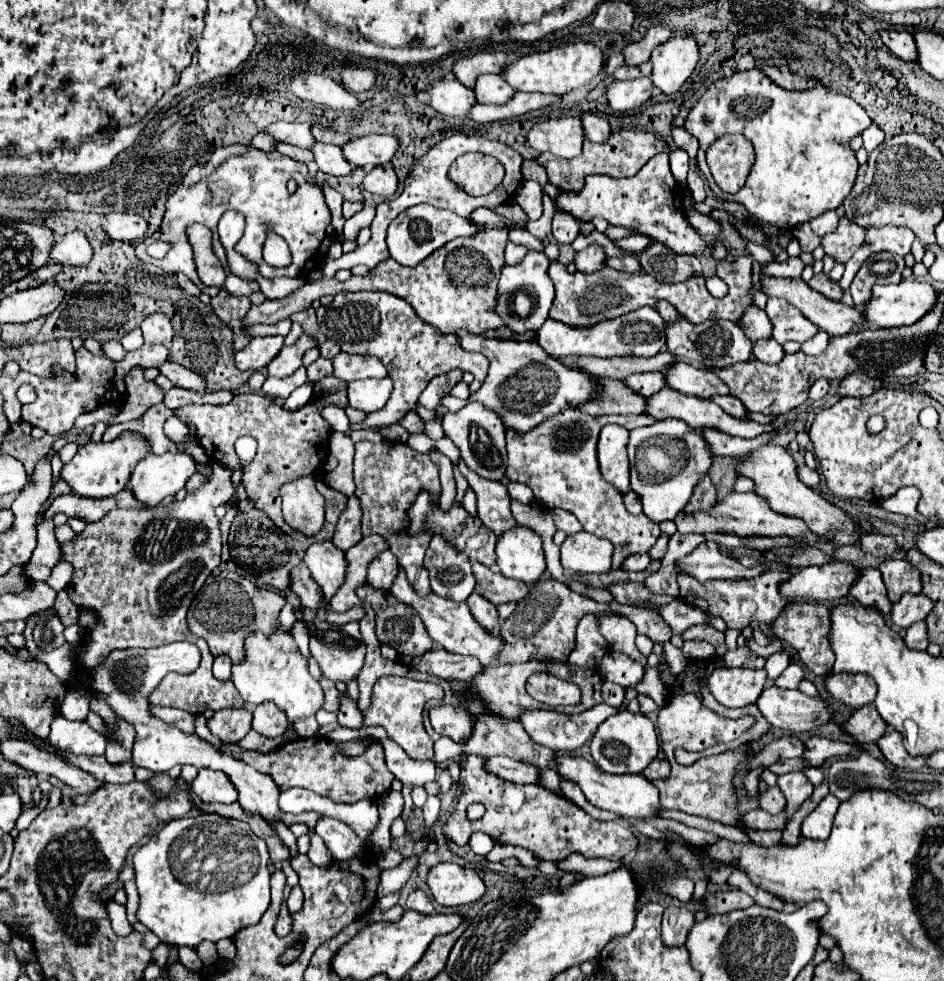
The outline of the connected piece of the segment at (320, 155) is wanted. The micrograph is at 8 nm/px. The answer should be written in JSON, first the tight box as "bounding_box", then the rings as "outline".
{"bounding_box":[311,143,353,175],"outline":[[[317,143],[311,151],[315,155],[315,163],[325,175],[349,175],[353,171],[349,161],[343,157],[341,147],[337,145]]]}

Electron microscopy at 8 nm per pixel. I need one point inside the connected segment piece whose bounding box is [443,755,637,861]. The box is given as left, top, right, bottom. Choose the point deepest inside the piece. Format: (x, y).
(530, 816)

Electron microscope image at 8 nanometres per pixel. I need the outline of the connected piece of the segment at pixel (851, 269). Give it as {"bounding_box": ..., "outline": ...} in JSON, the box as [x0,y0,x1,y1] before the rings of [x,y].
{"bounding_box":[839,225,915,291],"outline":[[[887,225],[887,227],[869,227],[865,245],[861,245],[861,249],[845,265],[845,275],[841,277],[839,285],[847,291],[849,283],[855,277],[855,273],[861,269],[863,261],[869,255],[875,255],[879,251],[893,251],[893,253],[905,257],[911,251],[913,241],[915,241],[913,231],[907,229],[907,227],[893,227],[893,225]]]}

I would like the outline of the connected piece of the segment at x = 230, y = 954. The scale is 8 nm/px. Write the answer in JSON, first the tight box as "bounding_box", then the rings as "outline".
{"bounding_box":[216,939,237,960],"outline":[[[222,939],[216,943],[216,948],[221,948],[221,959],[233,960],[237,949],[232,939]]]}

